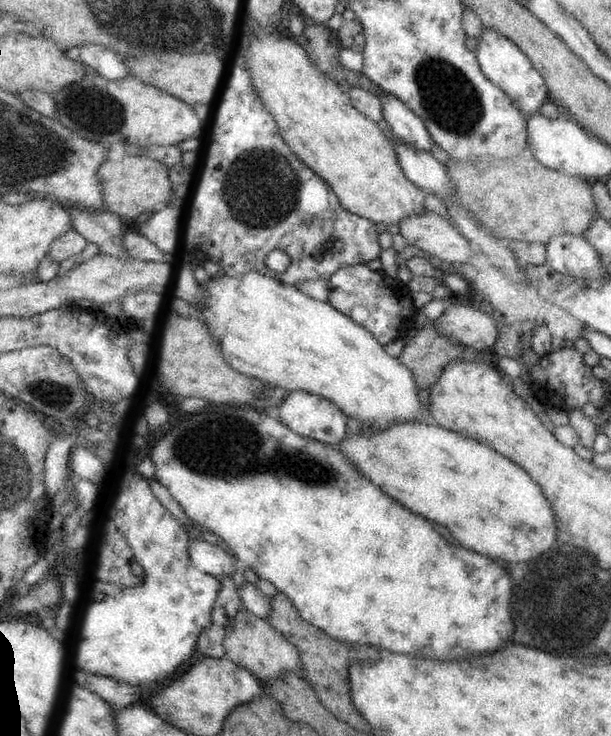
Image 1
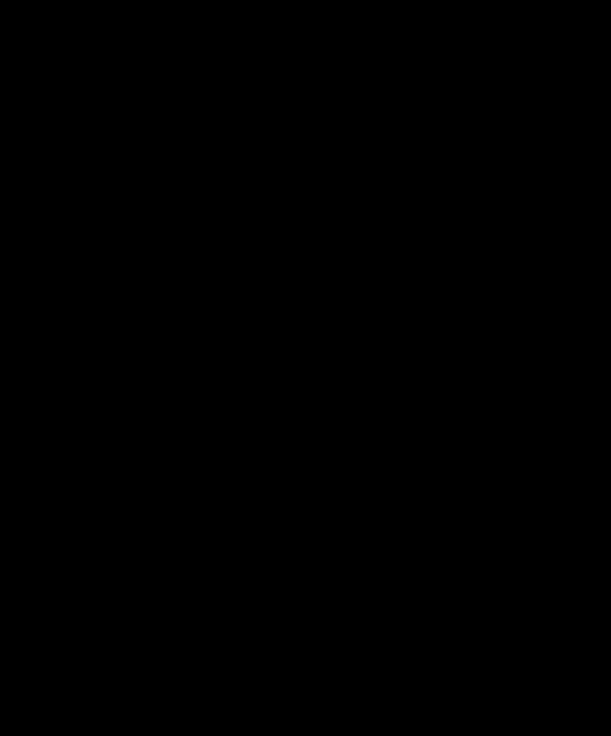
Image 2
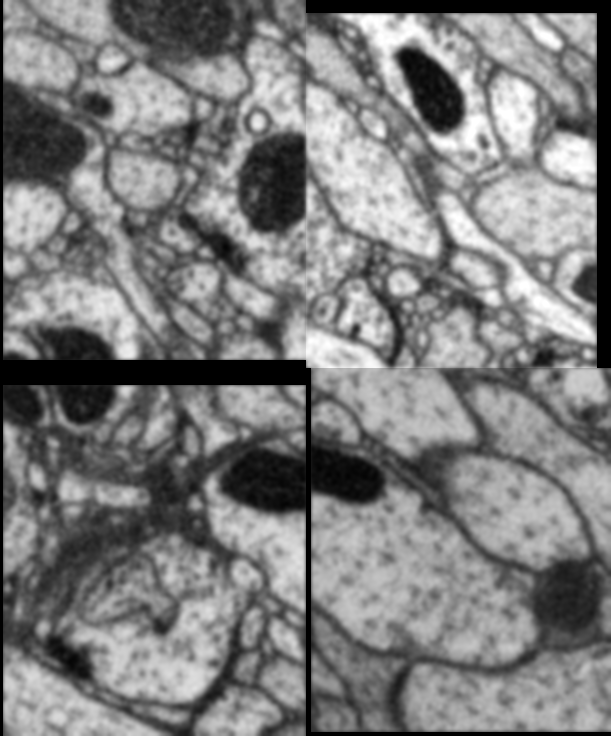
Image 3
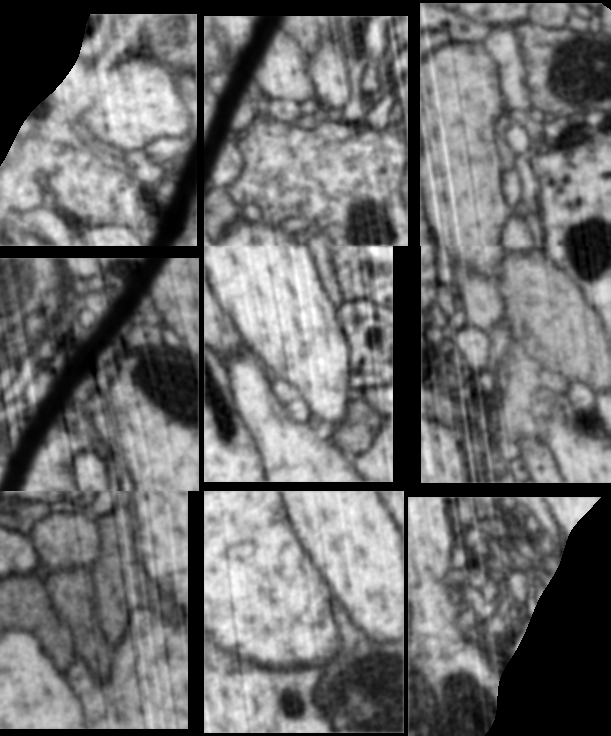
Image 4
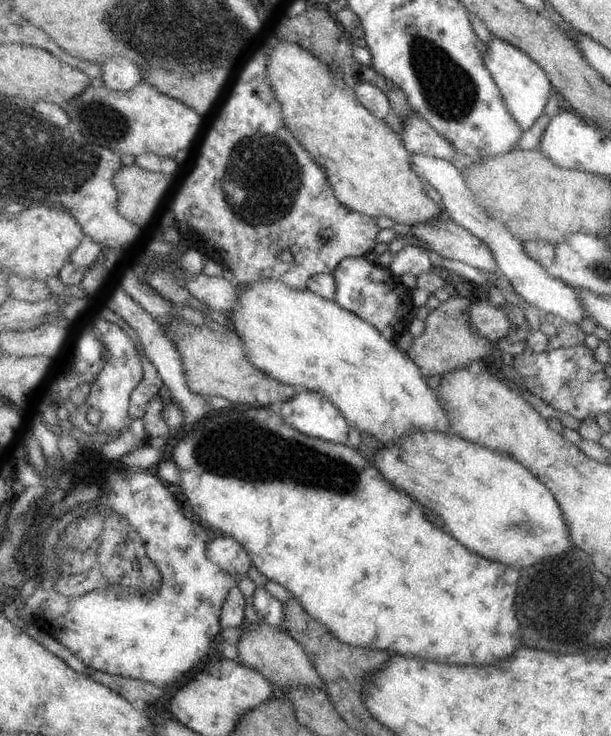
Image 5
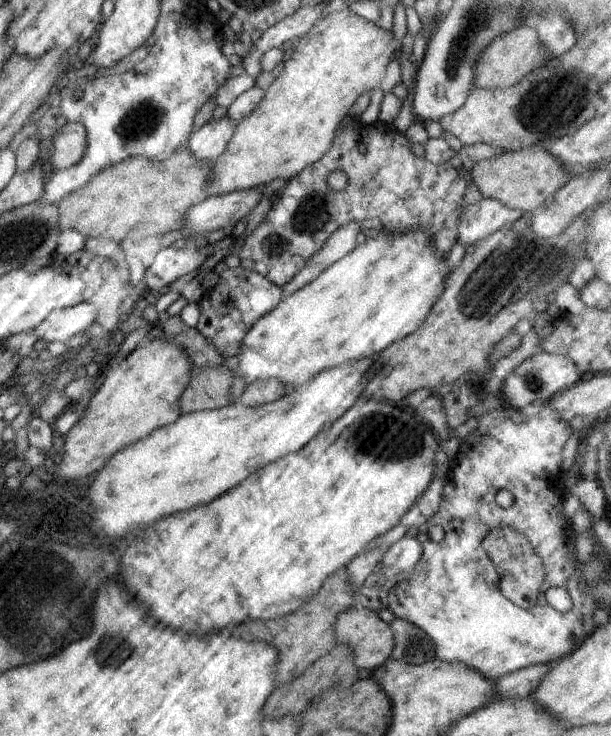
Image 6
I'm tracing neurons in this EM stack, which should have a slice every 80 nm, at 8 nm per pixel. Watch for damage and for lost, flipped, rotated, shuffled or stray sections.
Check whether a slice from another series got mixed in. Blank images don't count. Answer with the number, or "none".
none

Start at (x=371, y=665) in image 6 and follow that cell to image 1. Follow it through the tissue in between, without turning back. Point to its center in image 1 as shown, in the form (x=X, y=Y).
(x=252, y=642)

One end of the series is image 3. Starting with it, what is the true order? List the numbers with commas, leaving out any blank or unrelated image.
3, 5, 1, 4, 6

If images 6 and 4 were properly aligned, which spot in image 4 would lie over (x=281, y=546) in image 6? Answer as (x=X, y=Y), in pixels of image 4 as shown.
(x=210, y=519)

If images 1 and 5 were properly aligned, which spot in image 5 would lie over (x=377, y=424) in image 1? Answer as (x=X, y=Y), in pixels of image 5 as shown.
(x=379, y=421)

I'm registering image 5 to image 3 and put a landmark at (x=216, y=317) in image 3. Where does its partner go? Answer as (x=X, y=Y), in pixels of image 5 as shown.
(x=200, y=315)

